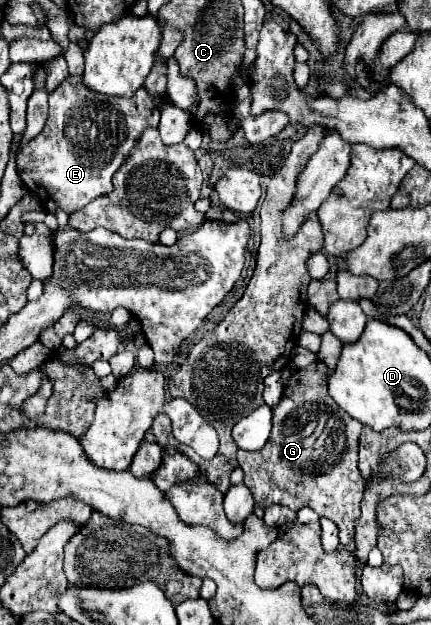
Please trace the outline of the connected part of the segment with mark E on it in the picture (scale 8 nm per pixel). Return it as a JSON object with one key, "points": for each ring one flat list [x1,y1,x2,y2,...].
{"points":[[67,77,49,93,49,117,39,135,17,151,17,175,35,193,45,211,79,211,99,195,113,191,113,173,125,163,139,133,159,125,159,109,153,97,139,89,135,97,103,97,83,89,81,77]]}

